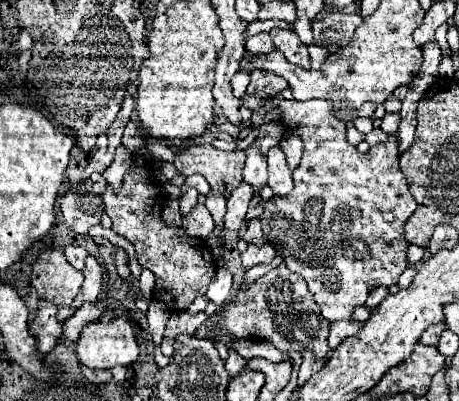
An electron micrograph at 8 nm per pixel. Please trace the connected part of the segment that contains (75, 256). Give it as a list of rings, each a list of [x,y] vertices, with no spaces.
[[[65,247],[65,257],[67,261],[75,267],[75,269],[83,269],[85,265],[85,257],[87,257],[87,251],[83,247]]]

